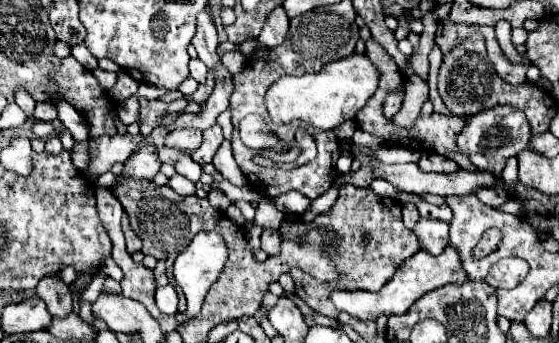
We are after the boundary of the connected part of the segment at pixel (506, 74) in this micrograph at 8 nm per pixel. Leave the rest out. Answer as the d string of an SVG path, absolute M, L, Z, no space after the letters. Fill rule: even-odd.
M469 27L467 31L481 33L487 43L487 54L496 73L507 83L519 85L527 81L527 65L513 65L511 61L505 59L505 55L499 49L499 43L495 39L495 29L493 27Z

